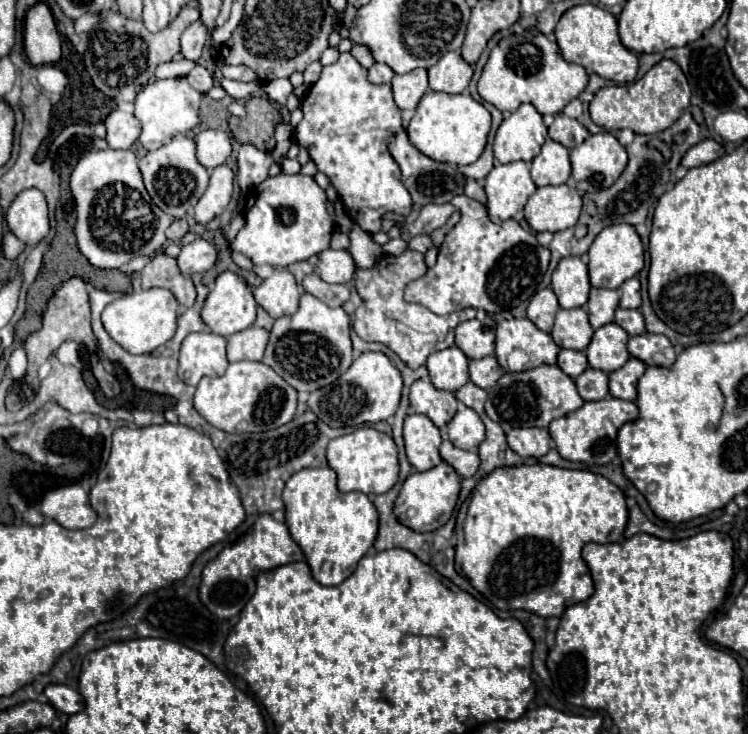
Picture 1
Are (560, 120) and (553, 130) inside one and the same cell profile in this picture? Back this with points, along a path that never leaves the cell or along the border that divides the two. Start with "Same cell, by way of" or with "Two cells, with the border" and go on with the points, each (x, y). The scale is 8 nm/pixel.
Same cell, by way of (556, 125)

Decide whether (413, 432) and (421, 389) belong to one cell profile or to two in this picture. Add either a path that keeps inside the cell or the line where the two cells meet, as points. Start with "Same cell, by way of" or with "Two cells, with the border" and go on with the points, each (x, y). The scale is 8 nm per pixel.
Two cells, with the border (410, 412), (428, 416), (443, 435)

